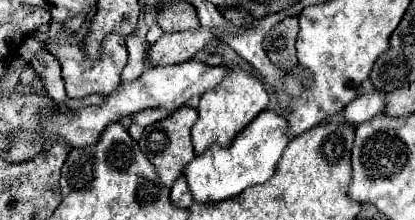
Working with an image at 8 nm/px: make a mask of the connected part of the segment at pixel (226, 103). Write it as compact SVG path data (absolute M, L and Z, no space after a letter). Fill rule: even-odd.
M238 66L230 68L228 76L220 82L220 86L204 92L202 98L200 98L198 120L192 128L194 152L202 154L212 144L228 146L232 142L232 138L236 138L236 134L242 132L266 106L268 106L268 94L266 94L266 88L264 88L262 80L244 72Z

